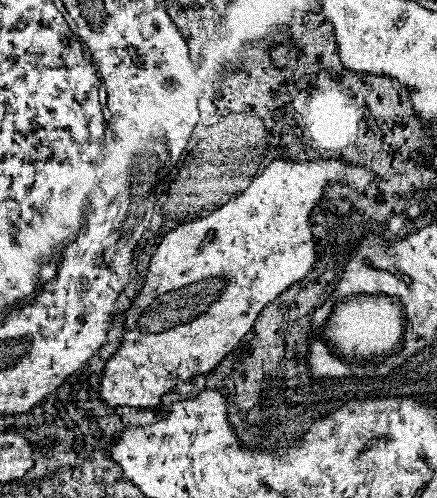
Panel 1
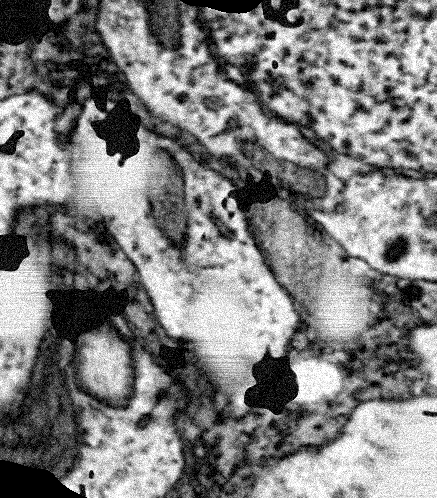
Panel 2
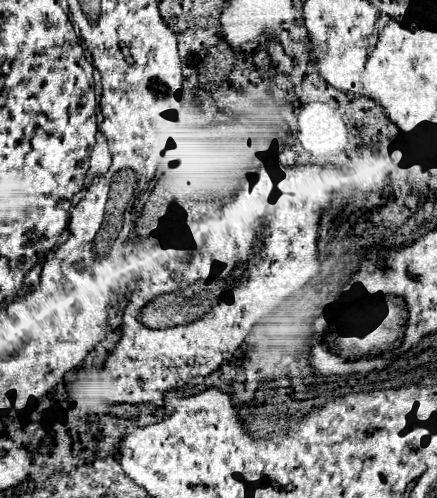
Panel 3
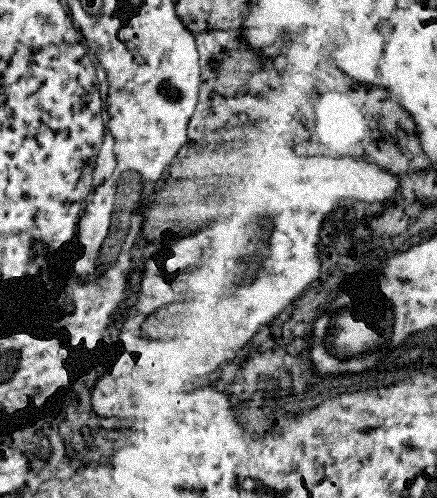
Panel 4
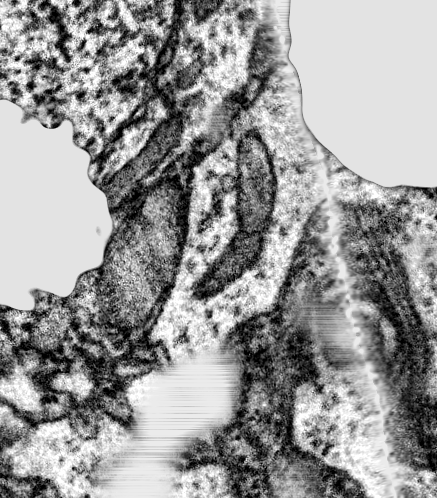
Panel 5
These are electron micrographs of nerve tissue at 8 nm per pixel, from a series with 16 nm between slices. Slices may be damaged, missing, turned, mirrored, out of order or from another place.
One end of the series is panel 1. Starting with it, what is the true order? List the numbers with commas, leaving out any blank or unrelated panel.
1, 2, 3, 4, 5

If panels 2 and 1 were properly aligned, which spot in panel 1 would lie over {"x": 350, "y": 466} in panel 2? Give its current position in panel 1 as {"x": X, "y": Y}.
{"x": 415, "y": 59}

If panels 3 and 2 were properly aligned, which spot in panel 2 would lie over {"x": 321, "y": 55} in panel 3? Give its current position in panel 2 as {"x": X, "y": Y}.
{"x": 390, "y": 403}

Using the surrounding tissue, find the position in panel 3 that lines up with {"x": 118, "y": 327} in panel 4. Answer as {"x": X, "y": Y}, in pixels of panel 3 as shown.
{"x": 122, "y": 308}

